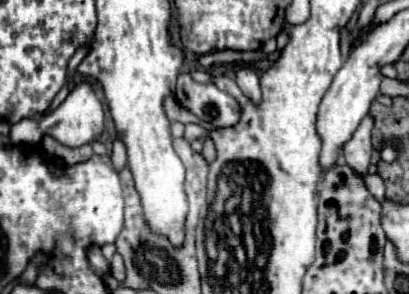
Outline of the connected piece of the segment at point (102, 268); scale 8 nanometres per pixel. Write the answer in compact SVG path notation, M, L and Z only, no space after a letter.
M93 245L93 247L87 251L87 259L89 259L91 269L93 269L99 277L105 277L105 275L109 273L109 263L107 263L107 259L101 255L101 249L99 249L99 247Z

